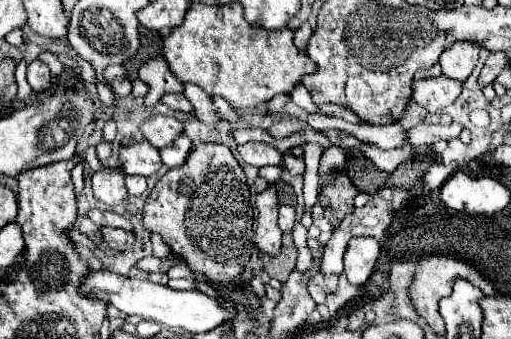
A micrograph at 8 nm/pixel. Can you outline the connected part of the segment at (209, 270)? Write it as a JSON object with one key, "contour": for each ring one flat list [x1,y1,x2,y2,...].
{"contour":[[201,143,189,153,183,167,165,173,145,199,143,227,159,233,187,267,209,283,235,287,249,265,253,243,253,207,245,173,225,145]]}

